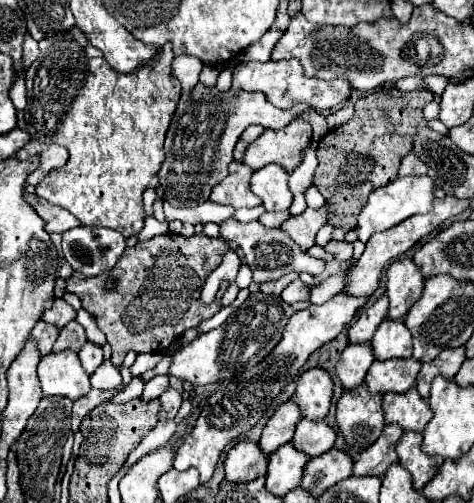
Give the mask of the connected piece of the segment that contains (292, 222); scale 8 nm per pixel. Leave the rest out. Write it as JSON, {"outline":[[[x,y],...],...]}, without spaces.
{"outline":[[[326,202],[320,210],[306,208],[302,214],[290,216],[280,228],[286,230],[298,242],[298,246],[302,246],[302,250],[308,250],[314,244],[316,232],[328,222],[330,208],[332,208],[332,202]]]}

